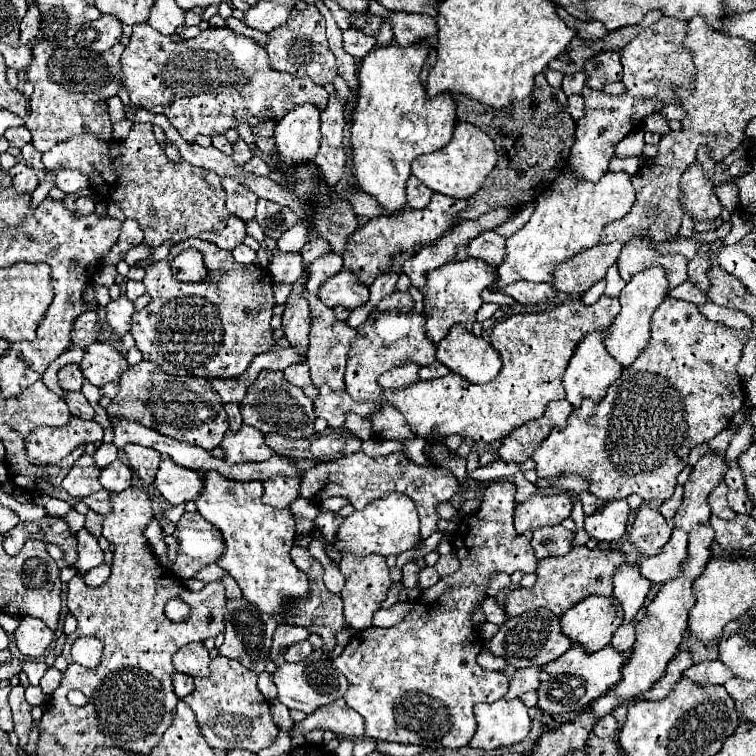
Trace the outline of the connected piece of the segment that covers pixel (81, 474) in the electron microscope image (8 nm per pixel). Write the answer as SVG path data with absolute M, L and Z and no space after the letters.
M82 455L68 471L68 475L62 481L62 487L68 491L68 495L82 499L102 489L98 483L100 469L94 465L94 459L90 455Z

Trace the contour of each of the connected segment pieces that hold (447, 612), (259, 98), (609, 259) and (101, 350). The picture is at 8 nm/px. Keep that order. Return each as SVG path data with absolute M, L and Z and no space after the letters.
M496 481L482 487L482 503L476 513L460 519L458 529L450 535L452 547L456 549L456 557L460 559L460 569L448 577L442 577L436 585L422 591L422 595L412 603L410 613L406 613L404 621L394 627L380 629L370 627L356 631L352 641L344 647L342 655L334 659L334 667L346 675L350 681L350 689L344 695L344 701L358 711L366 721L366 737L376 741L394 741L394 743L414 743L424 747L448 747L458 749L470 743L476 731L476 719L472 707L478 701L496 701L508 693L508 679L504 673L486 671L476 663L478 653L484 647L484 639L480 639L476 625L472 623L474 609L484 601L488 581L494 573L534 573L538 567L538 559L534 557L530 537L532 533L518 535L512 525L516 485L512 481Z
M148 23L136 25L130 37L130 45L122 55L122 73L124 85L130 93L130 103L144 107L152 113L166 115L172 127L176 127L180 135L190 143L194 143L196 135L224 133L232 129L236 121L256 125L264 119L282 119L286 111L302 103L314 103L320 109L324 109L328 103L328 93L324 91L324 87L316 85L308 77L298 79L292 77L290 73L274 71L272 65L268 65L268 55L262 45L258 45L254 39L234 33L228 27L224 29L210 27L206 31L200 31L194 39L176 43L170 37L152 29Z
M608 243L596 245L586 249L580 255L574 255L570 261L560 265L554 273L554 287L562 293L572 297L580 297L586 293L594 283L604 279L606 269L616 263L616 257L622 249L622 243Z
M92 343L86 349L84 359L80 361L84 377L96 385L102 387L108 381L118 381L120 375L130 367L122 353L118 353L112 345L104 343Z

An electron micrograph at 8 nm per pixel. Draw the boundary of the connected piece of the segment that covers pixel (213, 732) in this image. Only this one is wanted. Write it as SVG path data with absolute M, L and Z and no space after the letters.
M222 655L212 659L210 669L210 677L194 679L194 693L182 699L196 713L196 721L206 737L206 743L214 749L246 749L252 753L272 745L278 735L278 727L272 721L266 697L256 687L256 673Z

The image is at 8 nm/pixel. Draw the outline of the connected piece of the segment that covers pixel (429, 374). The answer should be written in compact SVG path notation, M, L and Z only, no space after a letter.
M434 361L432 365L420 369L420 379L422 379L422 381L426 381L426 379L436 379L436 377L444 377L444 375L448 375L448 373L450 373L450 369L448 369L446 365L442 365L440 361Z

